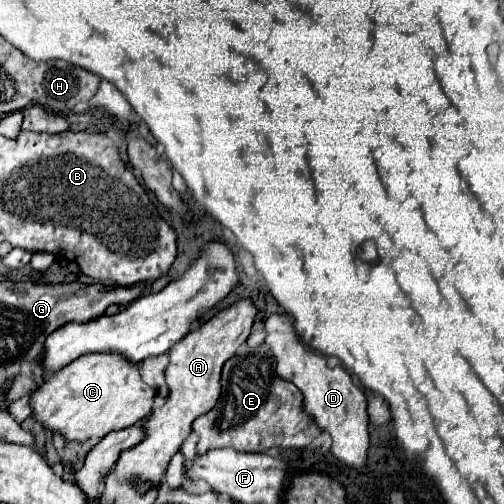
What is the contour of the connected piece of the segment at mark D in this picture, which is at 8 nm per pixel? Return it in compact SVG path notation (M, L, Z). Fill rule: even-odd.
M271 315L265 321L267 339L265 343L271 347L277 359L277 373L297 385L305 397L305 411L313 417L313 421L323 429L329 431L333 437L331 453L349 467L363 467L369 449L369 433L367 433L367 401L365 393L353 385L351 375L341 367L329 367L323 355L317 355L305 349L299 343L299 337L293 329L293 323L285 315Z

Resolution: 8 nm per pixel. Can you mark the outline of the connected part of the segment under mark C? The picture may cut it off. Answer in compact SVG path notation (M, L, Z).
M97 353L97 355L83 355L81 359L75 359L69 363L69 367L59 369L49 379L39 385L31 395L31 407L33 417L41 423L45 423L51 431L61 431L67 441L87 441L91 437L103 439L111 431L127 429L135 423L139 423L143 417L151 413L155 389L147 383L143 383L139 375L139 363L129 361L121 353Z

